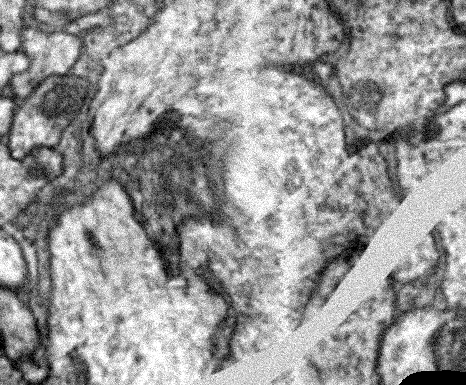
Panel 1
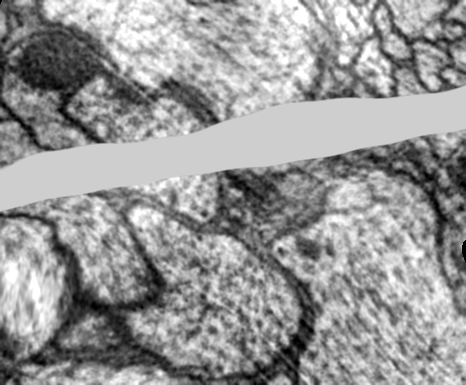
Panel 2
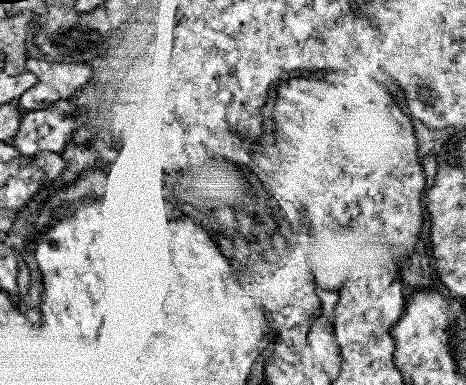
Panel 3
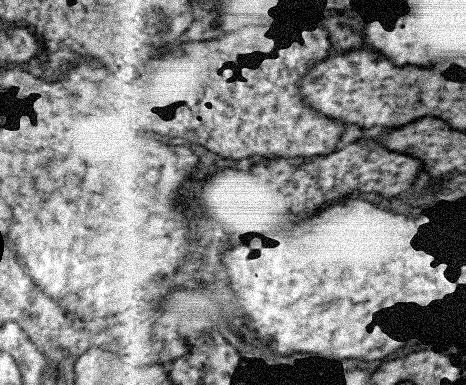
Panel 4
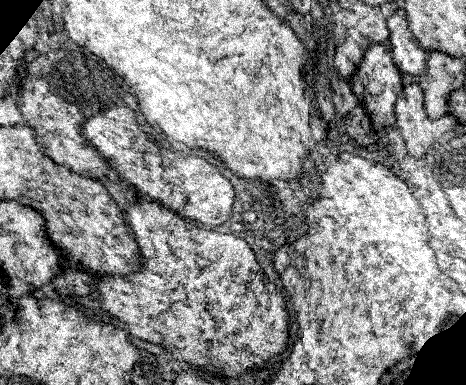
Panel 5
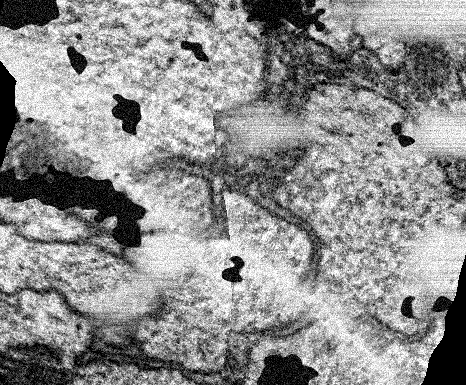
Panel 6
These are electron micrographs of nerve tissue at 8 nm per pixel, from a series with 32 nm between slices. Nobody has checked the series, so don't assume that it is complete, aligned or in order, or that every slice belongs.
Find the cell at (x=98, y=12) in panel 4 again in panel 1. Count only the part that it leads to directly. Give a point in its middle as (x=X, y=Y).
(x=403, y=57)

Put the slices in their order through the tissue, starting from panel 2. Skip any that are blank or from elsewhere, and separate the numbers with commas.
2, 5, 6, 3, 4, 1

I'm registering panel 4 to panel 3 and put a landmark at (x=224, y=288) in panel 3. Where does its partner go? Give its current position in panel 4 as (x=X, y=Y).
(x=284, y=239)

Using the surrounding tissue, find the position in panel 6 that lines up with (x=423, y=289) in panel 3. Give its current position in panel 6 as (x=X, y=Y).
(x=89, y=340)

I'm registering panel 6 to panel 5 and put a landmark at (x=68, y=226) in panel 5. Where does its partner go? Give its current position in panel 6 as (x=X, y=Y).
(x=88, y=291)

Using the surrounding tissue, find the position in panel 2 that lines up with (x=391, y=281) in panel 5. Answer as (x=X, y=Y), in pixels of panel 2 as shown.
(x=412, y=331)

